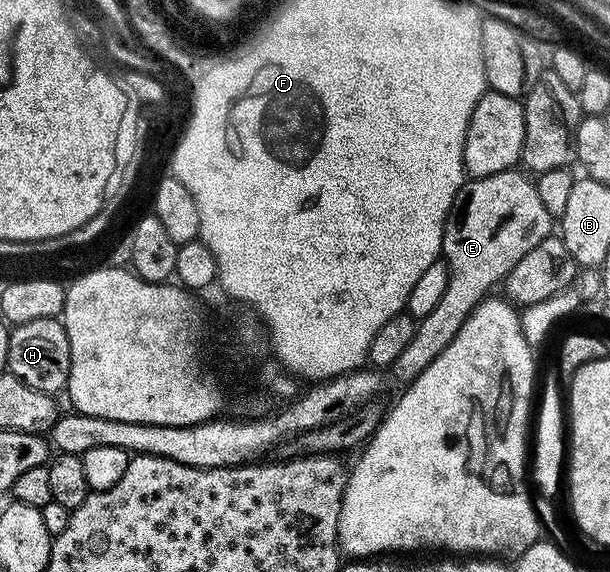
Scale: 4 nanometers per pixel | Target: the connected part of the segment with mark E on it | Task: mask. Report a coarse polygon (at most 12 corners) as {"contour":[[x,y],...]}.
{"contour":[[513,168],[460,187],[440,245],[448,287],[390,367],[416,379],[472,309],[553,233]]}

